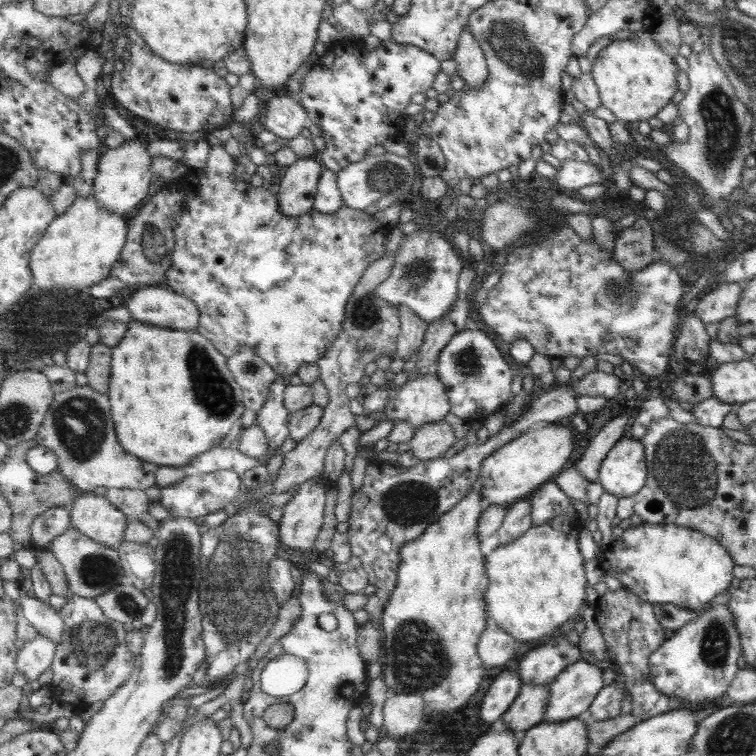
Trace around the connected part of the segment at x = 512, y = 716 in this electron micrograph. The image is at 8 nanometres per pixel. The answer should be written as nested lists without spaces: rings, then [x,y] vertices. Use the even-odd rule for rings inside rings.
[[[522,684],[521,692],[503,713],[500,726],[514,731],[517,739],[523,737],[527,729],[545,720],[549,698],[548,685]]]

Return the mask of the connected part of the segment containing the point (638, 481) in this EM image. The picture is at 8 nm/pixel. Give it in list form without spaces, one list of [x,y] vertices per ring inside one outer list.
[[[625,435],[607,451],[595,482],[617,498],[630,497],[644,486],[646,474],[643,445]]]

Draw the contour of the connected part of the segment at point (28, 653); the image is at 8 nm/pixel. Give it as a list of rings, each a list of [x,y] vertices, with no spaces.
[[[42,634],[23,646],[19,651],[19,672],[24,674],[29,686],[35,686],[39,676],[52,668],[52,664],[59,644],[46,638]]]

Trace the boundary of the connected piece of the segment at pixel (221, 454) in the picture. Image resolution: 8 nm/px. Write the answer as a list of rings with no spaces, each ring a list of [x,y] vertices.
[[[221,446],[208,450],[206,453],[200,454],[190,466],[197,469],[197,474],[217,473],[221,470],[231,470],[239,477],[243,477],[254,466],[265,463],[265,458],[254,459],[240,451],[240,449],[221,448]]]

